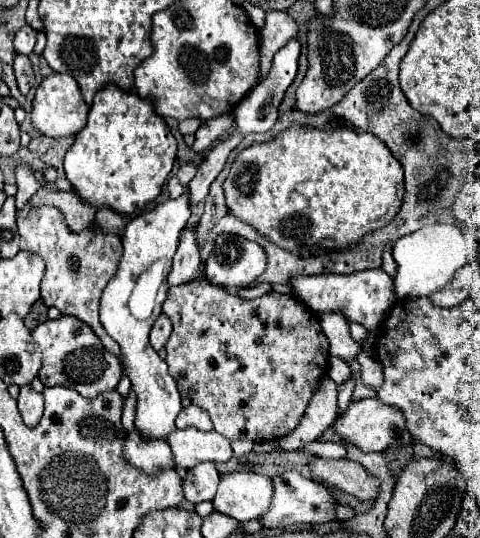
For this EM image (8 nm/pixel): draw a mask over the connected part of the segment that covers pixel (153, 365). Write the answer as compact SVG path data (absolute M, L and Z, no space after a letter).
M185 190L181 194L181 198L177 198L177 200L163 202L163 204L155 206L153 210L139 214L123 232L123 238L121 238L123 240L123 256L119 260L119 268L113 274L113 278L109 280L109 284L105 286L103 296L101 296L101 324L107 330L107 334L121 346L121 364L127 368L125 374L129 376L133 392L137 396L135 428L143 440L167 438L177 428L175 418L179 416L183 406L181 406L181 396L179 396L175 380L169 376L165 362L159 358L159 354L149 344L149 328L153 328L153 322L161 314L161 304L167 298L169 286L167 286L167 282L161 284L157 298L155 298L153 312L145 320L139 320L131 314L129 298L133 294L133 288L135 288L139 276L143 272L147 272L153 262L163 260L165 266L169 266L169 262L179 246L179 238L187 226L189 216L191 216L189 190Z

